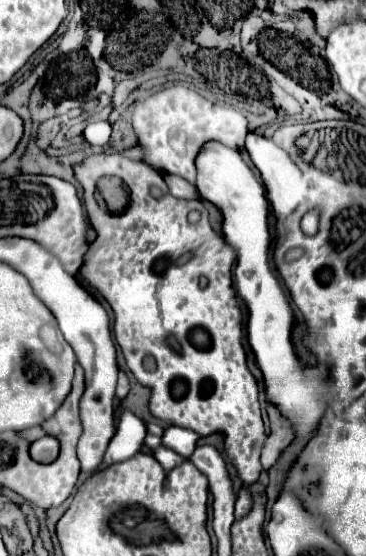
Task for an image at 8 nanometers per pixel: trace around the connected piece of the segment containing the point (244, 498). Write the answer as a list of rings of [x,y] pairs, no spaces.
[[[242,485],[239,496],[235,503],[234,517],[235,520],[241,519],[245,516],[252,508],[252,496],[249,492],[249,485]]]

